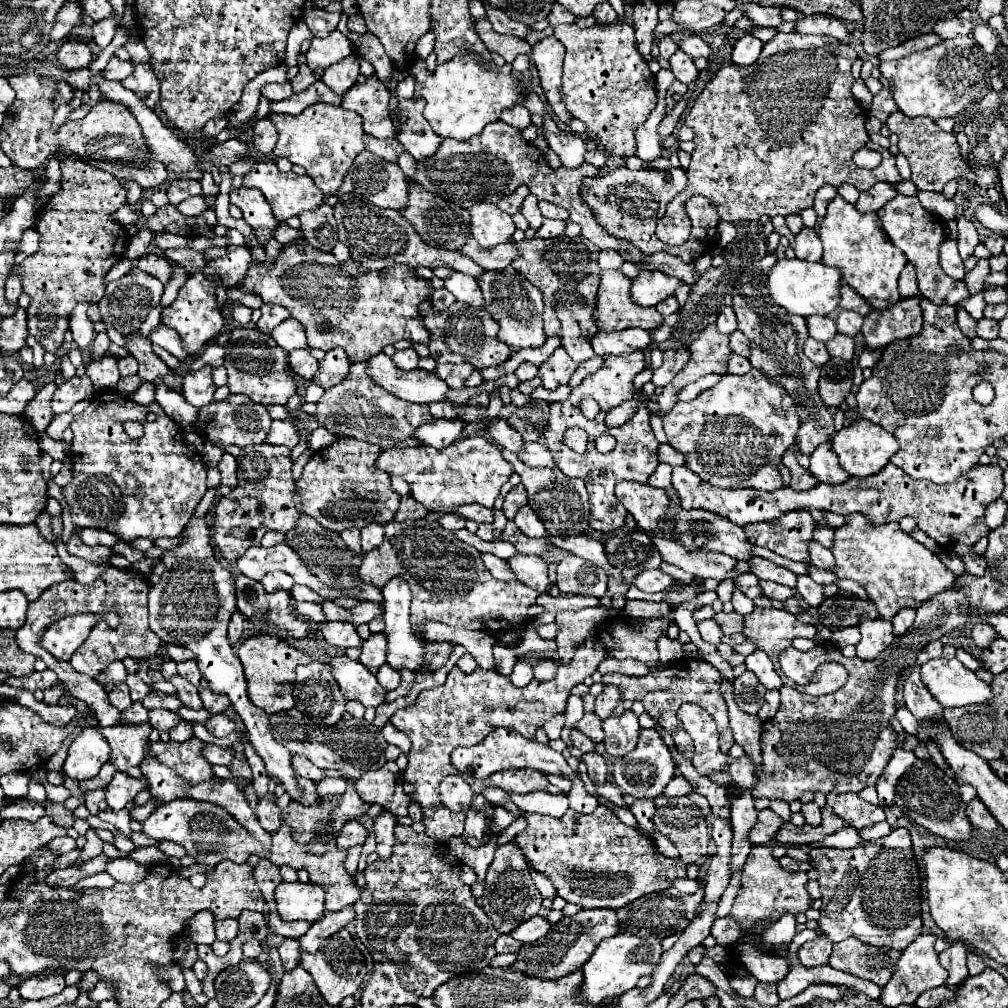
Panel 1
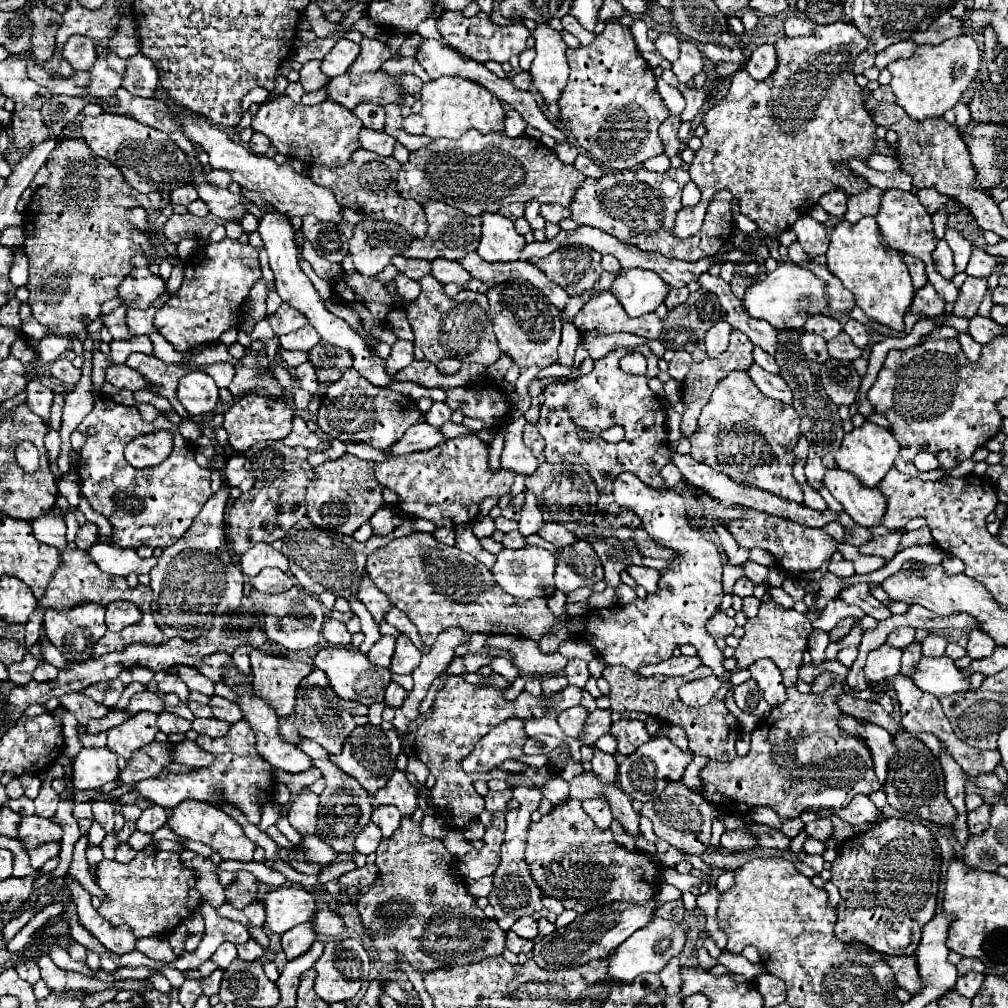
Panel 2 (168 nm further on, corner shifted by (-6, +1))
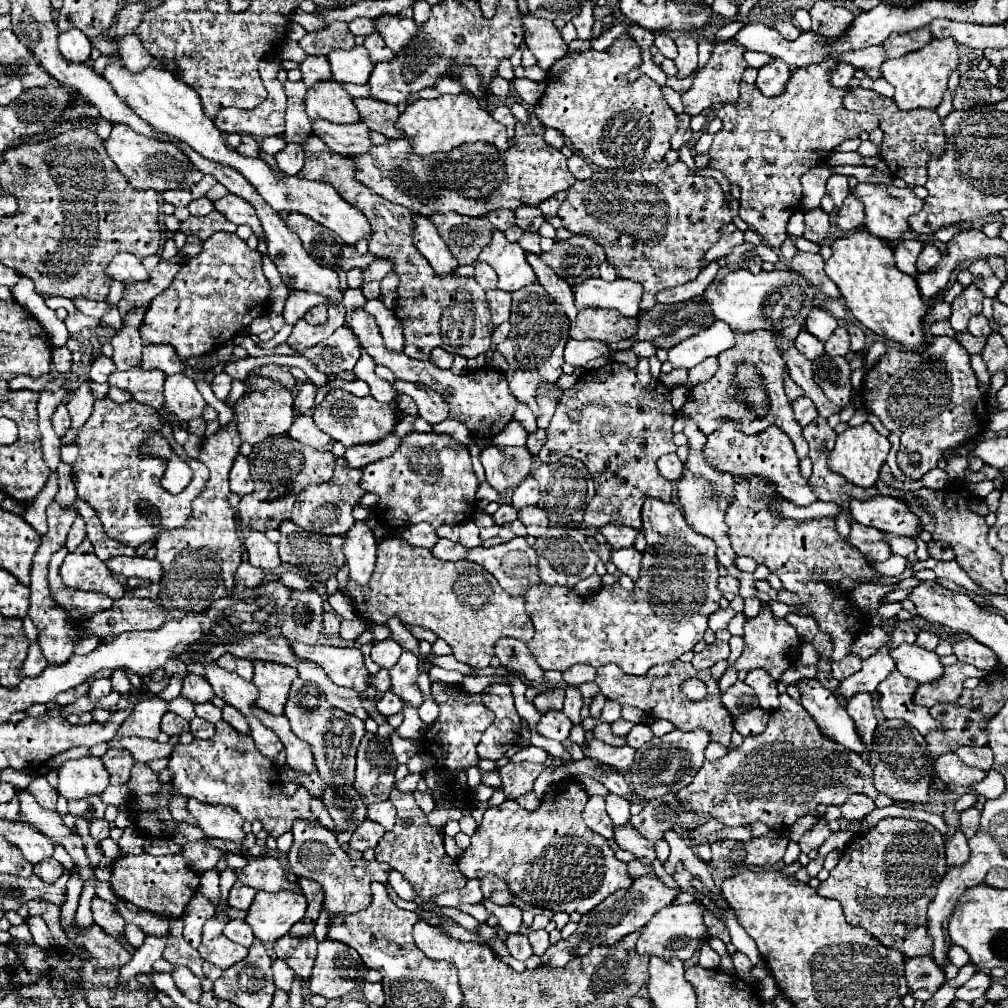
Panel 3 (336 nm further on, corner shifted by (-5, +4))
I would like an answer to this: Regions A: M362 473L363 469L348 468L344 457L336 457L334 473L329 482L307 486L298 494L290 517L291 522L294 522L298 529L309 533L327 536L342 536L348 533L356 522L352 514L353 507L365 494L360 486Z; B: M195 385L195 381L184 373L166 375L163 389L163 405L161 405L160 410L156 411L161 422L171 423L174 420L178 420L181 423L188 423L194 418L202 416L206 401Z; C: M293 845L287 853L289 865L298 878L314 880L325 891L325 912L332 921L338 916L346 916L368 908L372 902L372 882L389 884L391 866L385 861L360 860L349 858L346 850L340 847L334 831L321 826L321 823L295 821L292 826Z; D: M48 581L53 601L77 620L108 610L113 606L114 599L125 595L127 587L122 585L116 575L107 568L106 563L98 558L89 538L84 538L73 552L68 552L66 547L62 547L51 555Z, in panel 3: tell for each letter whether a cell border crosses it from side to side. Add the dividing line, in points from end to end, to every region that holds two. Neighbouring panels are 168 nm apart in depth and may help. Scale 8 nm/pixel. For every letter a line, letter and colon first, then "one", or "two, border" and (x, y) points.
A: one
B: one
C: one
D: two, border (68, 552), (59, 569), (61, 580), (74, 589), (99, 591), (113, 599)

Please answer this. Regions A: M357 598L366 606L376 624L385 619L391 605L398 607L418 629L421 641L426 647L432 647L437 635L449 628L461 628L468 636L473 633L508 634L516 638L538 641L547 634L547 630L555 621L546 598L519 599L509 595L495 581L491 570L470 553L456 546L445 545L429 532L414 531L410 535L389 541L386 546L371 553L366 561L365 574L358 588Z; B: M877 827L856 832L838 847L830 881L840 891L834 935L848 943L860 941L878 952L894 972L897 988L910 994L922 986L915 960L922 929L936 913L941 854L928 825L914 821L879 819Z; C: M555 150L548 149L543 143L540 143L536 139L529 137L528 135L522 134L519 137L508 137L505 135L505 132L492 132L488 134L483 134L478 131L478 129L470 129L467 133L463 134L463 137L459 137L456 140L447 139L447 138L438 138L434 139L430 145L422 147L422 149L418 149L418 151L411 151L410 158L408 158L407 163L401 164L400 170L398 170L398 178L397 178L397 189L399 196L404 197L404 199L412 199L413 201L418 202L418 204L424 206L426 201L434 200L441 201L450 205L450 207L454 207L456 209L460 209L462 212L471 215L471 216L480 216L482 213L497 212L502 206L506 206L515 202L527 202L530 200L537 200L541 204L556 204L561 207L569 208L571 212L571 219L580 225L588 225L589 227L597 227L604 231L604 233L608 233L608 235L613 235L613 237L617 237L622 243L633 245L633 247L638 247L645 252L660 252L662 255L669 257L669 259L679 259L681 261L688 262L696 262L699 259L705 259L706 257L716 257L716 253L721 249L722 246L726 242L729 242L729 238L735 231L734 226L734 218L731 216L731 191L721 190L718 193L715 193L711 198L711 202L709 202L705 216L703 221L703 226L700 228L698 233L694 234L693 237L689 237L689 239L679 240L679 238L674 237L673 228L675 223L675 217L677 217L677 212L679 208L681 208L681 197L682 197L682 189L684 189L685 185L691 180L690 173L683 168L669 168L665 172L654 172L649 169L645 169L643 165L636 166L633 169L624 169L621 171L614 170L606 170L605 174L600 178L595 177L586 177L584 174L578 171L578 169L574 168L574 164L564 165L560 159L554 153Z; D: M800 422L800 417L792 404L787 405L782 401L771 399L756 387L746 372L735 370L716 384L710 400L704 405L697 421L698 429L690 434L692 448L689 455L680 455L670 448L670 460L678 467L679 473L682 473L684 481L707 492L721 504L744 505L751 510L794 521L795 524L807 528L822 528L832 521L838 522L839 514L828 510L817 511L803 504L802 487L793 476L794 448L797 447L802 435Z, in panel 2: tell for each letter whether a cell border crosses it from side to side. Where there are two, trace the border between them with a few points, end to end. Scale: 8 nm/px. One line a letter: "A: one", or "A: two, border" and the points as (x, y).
A: two, border (365, 574), (386, 595), (391, 604)
B: two, border (880, 955), (911, 954), (914, 956)
C: two, border (586, 177), (573, 194), (569, 208)
D: two, border (689, 455), (720, 470), (735, 481), (802, 504)

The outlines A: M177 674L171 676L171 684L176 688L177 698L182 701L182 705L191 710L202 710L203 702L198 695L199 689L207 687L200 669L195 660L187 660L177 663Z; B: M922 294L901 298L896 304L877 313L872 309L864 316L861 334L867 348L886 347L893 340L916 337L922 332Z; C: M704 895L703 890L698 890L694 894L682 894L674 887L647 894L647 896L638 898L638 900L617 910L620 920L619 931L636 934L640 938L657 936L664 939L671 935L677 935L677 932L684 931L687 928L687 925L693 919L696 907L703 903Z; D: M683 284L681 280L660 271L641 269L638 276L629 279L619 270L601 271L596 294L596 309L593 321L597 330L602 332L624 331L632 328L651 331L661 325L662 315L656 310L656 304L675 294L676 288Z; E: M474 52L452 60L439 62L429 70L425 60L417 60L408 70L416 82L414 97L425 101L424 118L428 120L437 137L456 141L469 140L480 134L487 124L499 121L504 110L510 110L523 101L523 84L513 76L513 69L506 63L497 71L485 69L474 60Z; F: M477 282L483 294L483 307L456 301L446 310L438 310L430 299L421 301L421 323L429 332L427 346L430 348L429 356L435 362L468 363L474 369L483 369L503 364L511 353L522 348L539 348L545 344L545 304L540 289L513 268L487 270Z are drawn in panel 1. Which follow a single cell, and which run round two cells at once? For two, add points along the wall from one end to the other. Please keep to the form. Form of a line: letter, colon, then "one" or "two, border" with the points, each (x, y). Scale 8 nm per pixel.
A: two, border (177, 672), (181, 677), (199, 688)
B: one
C: one
D: two, border (630, 279), (628, 297), (631, 301), (640, 306), (654, 307)
E: one
F: two, border (483, 306), (498, 326), (496, 336), (510, 353)

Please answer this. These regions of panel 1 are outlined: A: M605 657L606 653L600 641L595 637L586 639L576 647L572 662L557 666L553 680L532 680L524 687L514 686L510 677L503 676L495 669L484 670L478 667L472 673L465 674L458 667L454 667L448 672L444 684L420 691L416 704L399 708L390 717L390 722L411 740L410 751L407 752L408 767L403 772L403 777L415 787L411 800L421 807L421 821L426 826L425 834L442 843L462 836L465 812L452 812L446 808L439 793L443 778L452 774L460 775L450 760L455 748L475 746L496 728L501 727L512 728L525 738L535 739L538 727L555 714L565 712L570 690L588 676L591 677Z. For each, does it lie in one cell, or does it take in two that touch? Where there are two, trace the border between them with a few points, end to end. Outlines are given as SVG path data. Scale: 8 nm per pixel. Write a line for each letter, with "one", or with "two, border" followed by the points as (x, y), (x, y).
A: one

